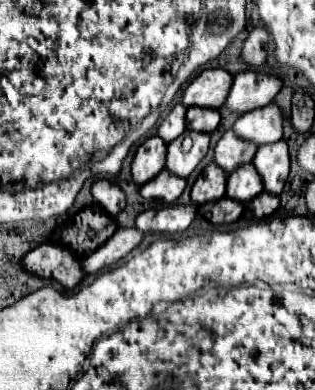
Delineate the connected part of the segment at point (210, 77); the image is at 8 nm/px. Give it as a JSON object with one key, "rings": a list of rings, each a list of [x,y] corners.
{"rings":[[[205,69],[185,89],[183,105],[221,109],[231,89],[231,83],[233,83],[233,75],[229,75],[225,69]]]}

